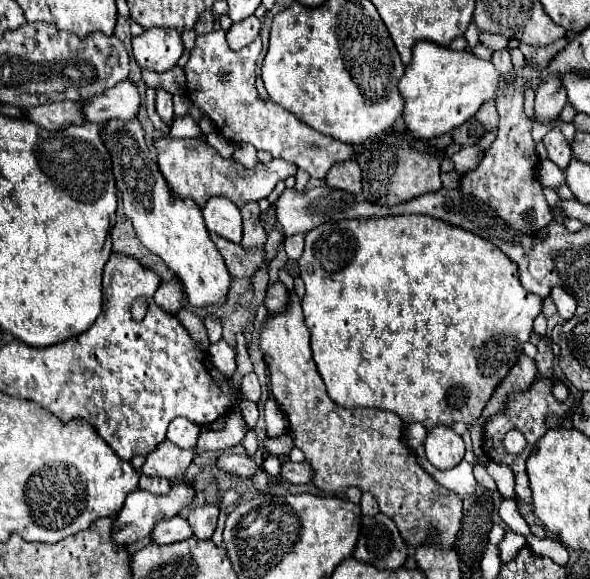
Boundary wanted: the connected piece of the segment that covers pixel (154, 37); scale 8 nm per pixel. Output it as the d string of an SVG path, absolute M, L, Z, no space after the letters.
M154 28L132 38L132 50L141 69L160 73L176 66L184 44L176 28Z

